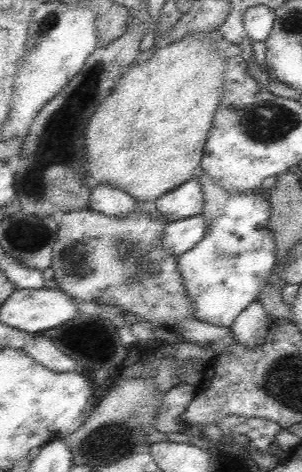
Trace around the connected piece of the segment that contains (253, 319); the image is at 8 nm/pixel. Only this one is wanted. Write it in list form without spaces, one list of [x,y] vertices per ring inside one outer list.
[[[255,301],[241,311],[230,328],[233,330],[235,342],[255,349],[263,345],[272,323],[269,313],[263,309],[263,304]]]

